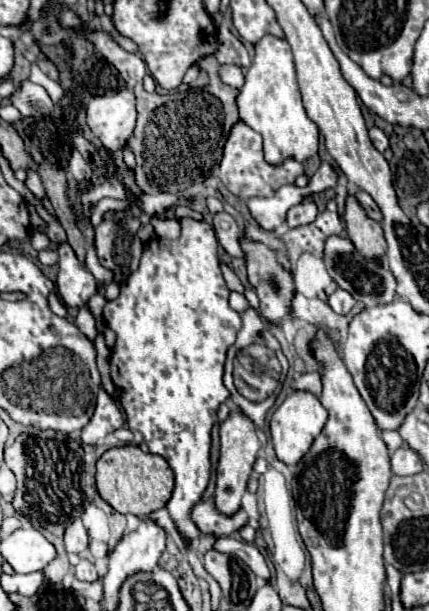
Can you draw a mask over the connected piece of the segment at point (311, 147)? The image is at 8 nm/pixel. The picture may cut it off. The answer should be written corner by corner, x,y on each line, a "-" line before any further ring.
268,35
256,45
256,55
250,69
246,71
244,85
240,87
240,93
236,97
236,107
240,113
240,121
262,135
266,163
274,167
280,167
288,159
304,163
318,153
318,127
306,115
306,109
302,105
294,57
288,41

